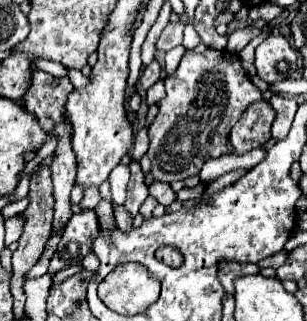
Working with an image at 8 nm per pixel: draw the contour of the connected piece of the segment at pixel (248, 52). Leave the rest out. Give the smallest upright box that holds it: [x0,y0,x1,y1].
[240,33,268,77]

